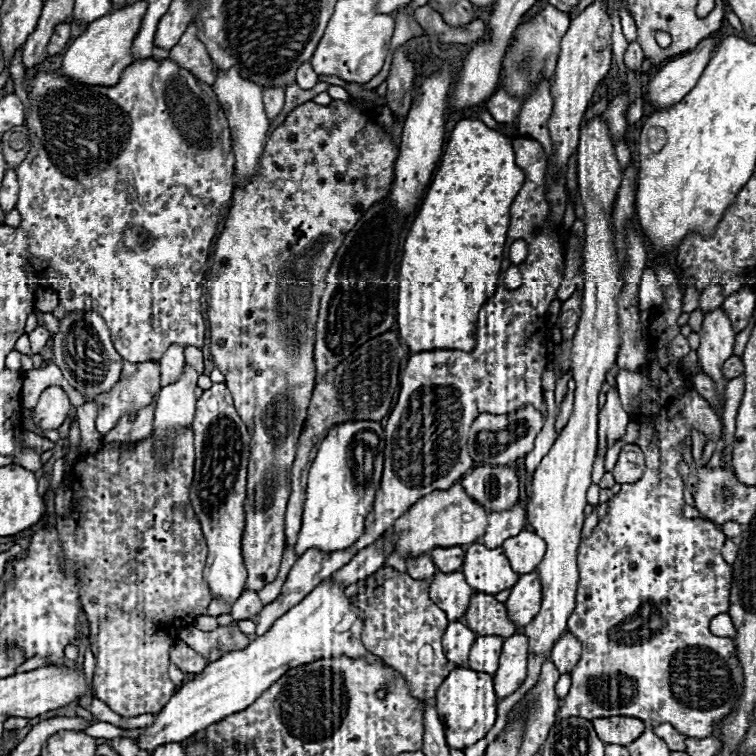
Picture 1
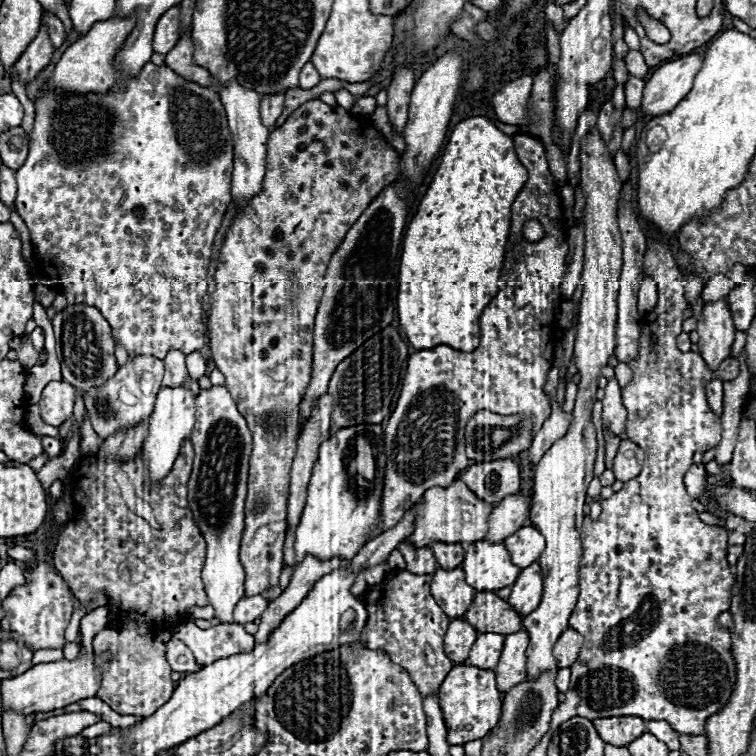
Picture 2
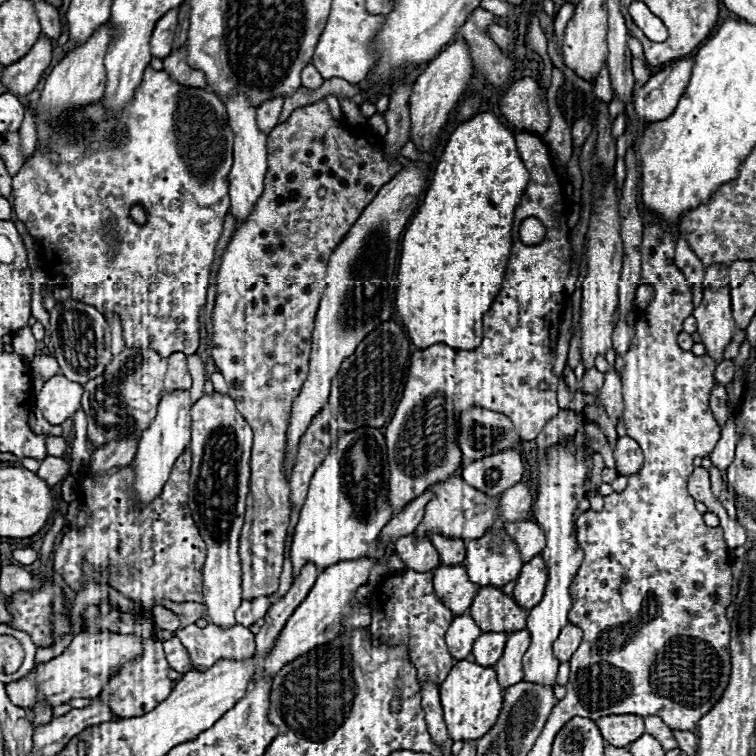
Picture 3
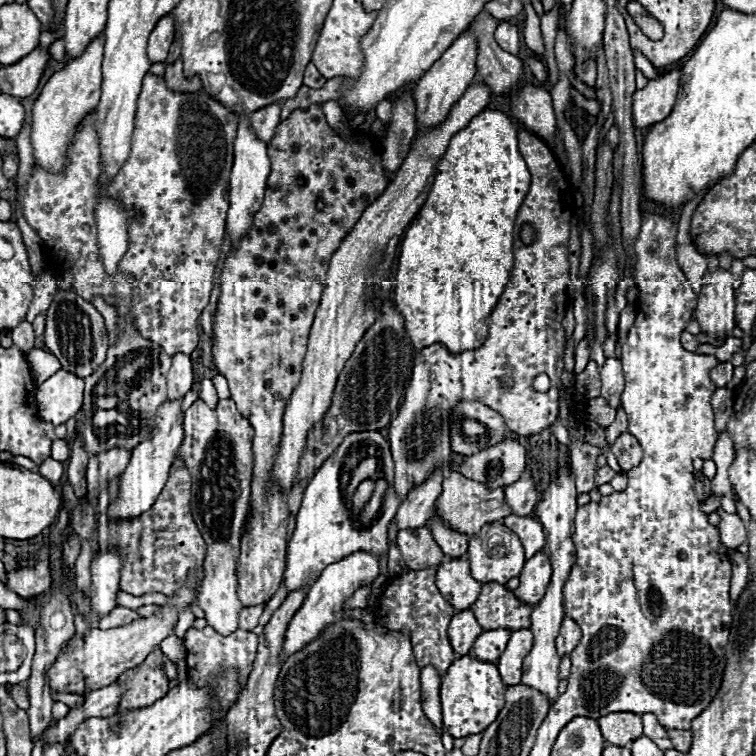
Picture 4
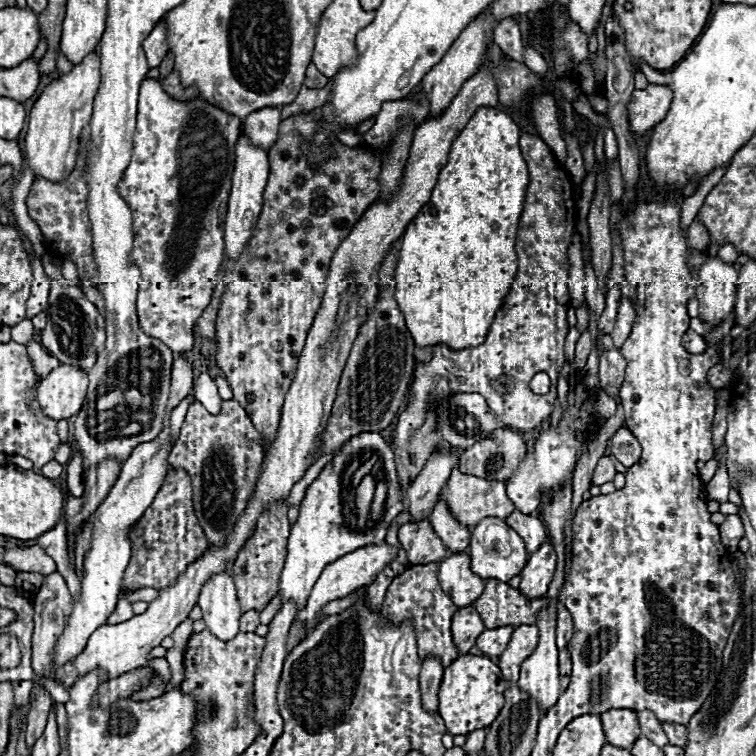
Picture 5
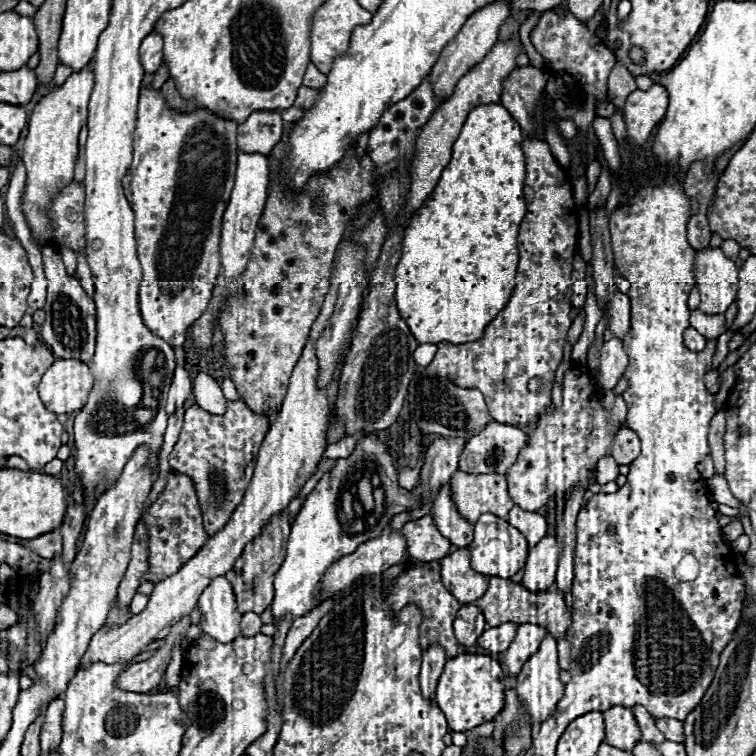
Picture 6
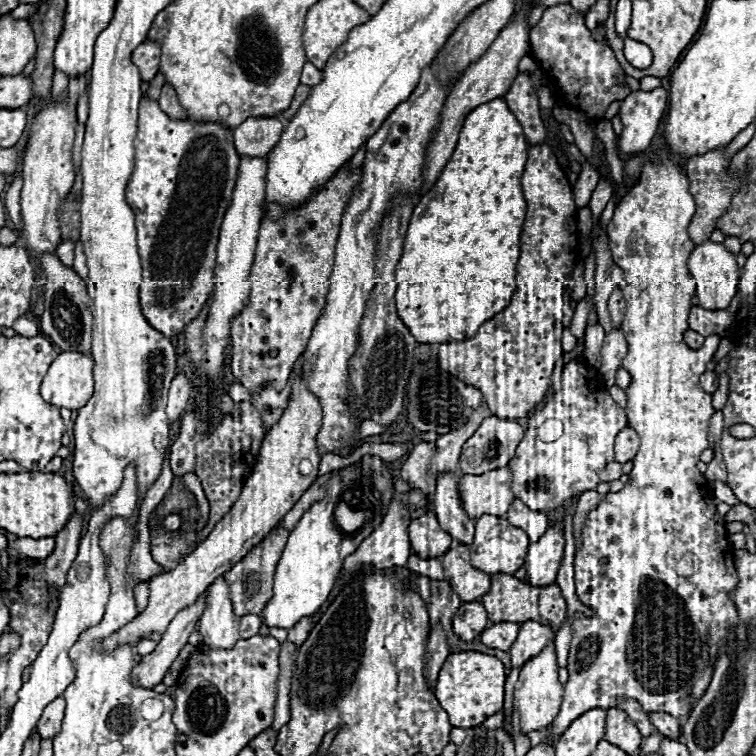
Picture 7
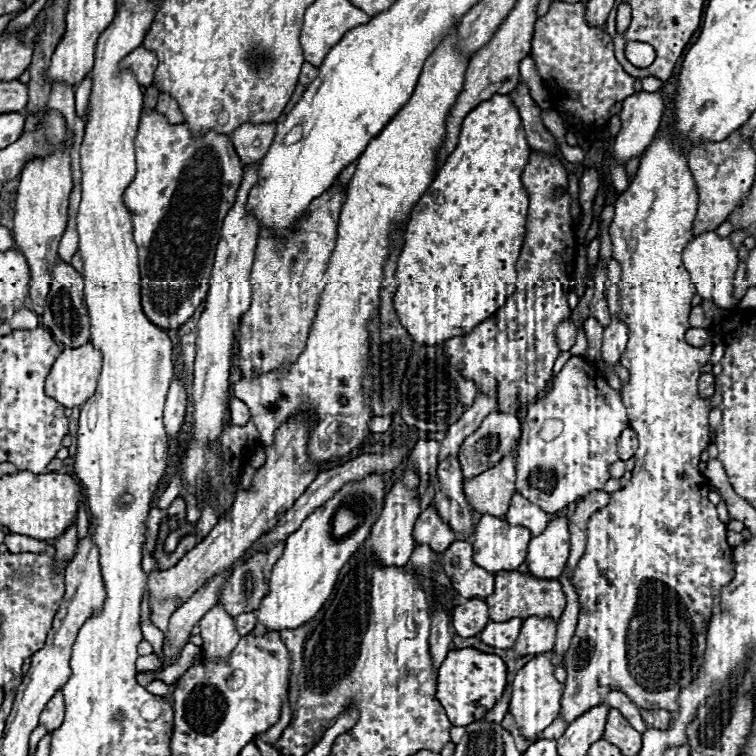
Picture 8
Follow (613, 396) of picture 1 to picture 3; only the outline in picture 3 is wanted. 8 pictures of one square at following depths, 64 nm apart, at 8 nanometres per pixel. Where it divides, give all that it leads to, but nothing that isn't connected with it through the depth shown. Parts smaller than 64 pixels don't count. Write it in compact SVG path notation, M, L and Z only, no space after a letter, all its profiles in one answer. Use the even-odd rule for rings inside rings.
M610 364L610 370L604 372L604 386L600 388L600 400L602 400L608 416L614 422L618 422L618 418L622 416L622 410L624 410L624 402L622 402L620 374L616 372L614 364Z

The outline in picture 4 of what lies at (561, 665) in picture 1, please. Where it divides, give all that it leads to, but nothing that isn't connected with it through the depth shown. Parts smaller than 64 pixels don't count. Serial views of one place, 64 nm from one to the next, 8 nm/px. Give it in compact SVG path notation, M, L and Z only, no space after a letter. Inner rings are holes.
M566 616L566 618L562 620L560 634L558 634L558 638L556 638L556 650L558 650L558 654L560 654L560 656L570 654L572 648L576 648L578 640L580 640L580 628L576 626L576 622L574 622L570 616Z

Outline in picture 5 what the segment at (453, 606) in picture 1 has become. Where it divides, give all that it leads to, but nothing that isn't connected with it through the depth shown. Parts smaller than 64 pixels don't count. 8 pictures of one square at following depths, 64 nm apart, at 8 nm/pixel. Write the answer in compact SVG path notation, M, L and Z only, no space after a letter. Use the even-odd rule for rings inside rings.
M466 552L450 554L450 558L444 558L440 562L440 586L448 596L452 596L454 604L458 608L474 604L480 594L484 592L486 580L476 576L470 570L470 556Z

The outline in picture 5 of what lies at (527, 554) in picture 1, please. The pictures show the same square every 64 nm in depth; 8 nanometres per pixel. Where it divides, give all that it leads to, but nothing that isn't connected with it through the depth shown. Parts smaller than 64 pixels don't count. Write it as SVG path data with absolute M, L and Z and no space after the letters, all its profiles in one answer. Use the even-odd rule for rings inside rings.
M514 510L506 518L506 524L524 538L528 552L534 552L546 540L546 526L538 516L530 516L530 514L522 514Z

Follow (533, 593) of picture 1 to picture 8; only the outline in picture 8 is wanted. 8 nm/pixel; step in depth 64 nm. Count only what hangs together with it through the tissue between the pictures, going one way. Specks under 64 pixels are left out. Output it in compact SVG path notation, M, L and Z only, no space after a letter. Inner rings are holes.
M566 516L552 518L546 530L528 544L528 570L536 578L558 578L568 560L570 528Z

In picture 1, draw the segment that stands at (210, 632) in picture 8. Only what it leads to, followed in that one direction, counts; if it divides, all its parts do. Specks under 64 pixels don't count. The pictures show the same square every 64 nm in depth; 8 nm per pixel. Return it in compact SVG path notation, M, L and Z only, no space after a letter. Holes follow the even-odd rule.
M214 384L196 402L196 418L192 424L196 446L196 470L190 486L190 502L200 520L208 542L208 560L204 580L214 598L222 598L232 606L244 592L246 568L242 562L240 540L244 532L244 500L246 500L246 468L250 456L250 434L240 420L226 384Z

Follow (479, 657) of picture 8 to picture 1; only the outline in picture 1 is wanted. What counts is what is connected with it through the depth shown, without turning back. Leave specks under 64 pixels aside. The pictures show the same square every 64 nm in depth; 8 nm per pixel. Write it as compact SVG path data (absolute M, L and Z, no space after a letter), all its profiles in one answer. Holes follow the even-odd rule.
M454 668L436 694L436 708L440 712L440 720L446 726L448 746L462 750L484 738L486 732L496 722L498 716L496 706L498 706L498 698L494 694L494 684L490 674L476 672L470 668Z

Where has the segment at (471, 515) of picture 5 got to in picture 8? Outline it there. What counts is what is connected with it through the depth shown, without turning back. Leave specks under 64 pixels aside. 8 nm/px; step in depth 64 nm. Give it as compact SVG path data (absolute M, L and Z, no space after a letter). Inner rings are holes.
M516 450L504 456L494 468L464 482L464 492L470 506L480 514L504 516L514 492L516 480Z

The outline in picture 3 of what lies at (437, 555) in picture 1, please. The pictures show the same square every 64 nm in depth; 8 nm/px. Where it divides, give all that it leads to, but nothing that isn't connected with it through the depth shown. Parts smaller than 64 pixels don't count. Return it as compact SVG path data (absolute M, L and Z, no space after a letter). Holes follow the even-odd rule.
M432 534L430 540L434 542L444 566L460 564L466 558L466 544L460 538L448 538L442 534Z

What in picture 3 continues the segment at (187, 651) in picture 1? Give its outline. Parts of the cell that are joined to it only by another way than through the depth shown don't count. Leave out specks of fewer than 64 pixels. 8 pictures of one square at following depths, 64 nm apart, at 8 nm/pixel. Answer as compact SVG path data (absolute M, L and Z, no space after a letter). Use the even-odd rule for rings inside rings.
M172 636L170 640L166 640L166 642L162 642L162 644L164 644L166 660L168 660L168 664L170 664L174 670L178 670L180 674L186 674L186 672L192 670L190 656L188 656L186 648L182 646L182 642L180 642L176 636Z

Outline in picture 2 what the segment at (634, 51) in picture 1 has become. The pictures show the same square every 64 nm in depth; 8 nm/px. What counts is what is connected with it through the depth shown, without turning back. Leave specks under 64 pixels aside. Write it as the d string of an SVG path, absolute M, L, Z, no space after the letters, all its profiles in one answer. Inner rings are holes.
M628 52L626 54L626 66L628 66L628 72L636 78L644 78L648 74L648 66L646 66L640 52Z

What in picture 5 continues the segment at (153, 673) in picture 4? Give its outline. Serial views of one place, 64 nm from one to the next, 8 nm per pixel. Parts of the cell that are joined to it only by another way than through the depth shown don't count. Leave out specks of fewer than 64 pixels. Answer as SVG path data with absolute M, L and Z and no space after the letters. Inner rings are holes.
M156 676L146 688L142 688L140 692L134 692L132 698L134 698L134 700L150 700L150 698L162 696L164 692L166 692L166 684L160 680L160 676Z

